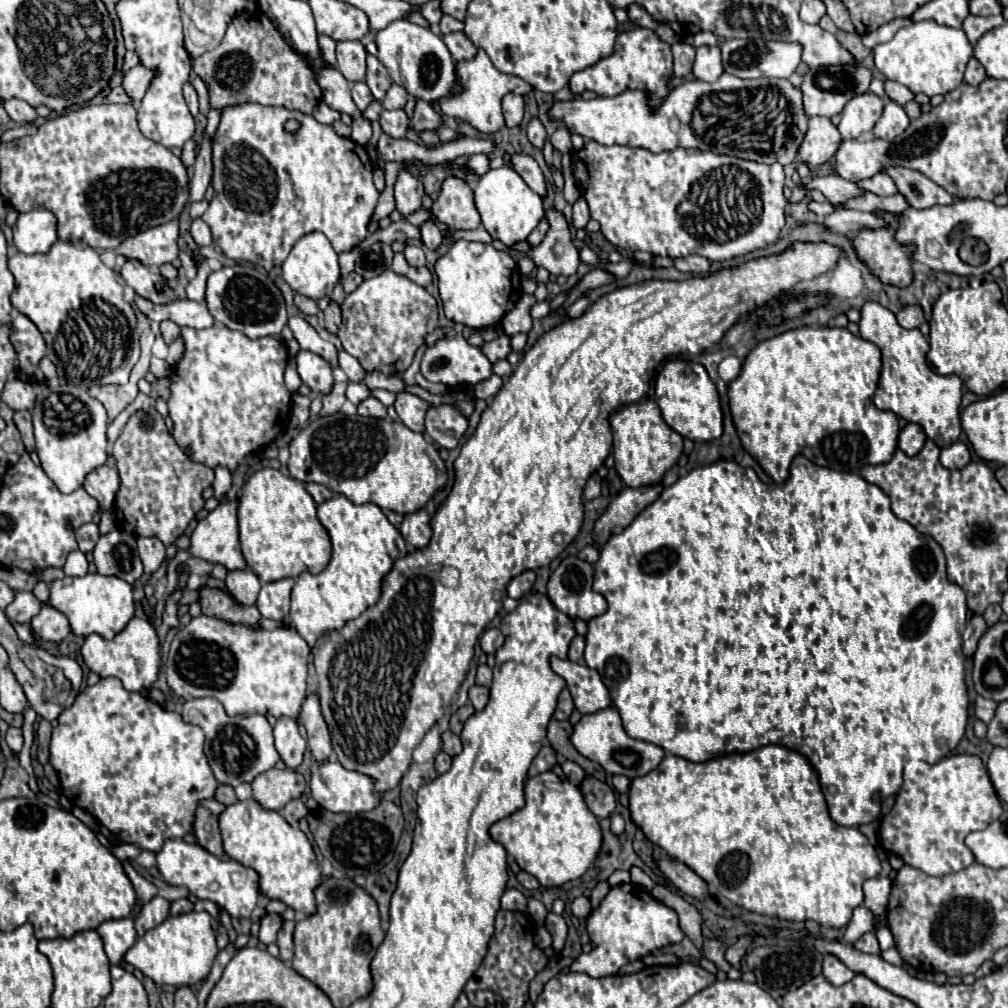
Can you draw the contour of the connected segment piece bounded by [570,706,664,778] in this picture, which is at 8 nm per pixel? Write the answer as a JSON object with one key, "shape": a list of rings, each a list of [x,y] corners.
{"shape":[[[608,706],[604,710],[592,712],[592,714],[584,714],[578,720],[578,724],[574,724],[574,732],[570,734],[570,742],[574,744],[574,748],[582,756],[586,756],[592,762],[598,762],[606,772],[622,774],[626,778],[644,776],[646,772],[652,772],[664,756],[664,750],[658,748],[656,744],[634,740],[628,736],[622,728],[622,720],[620,720],[618,710],[614,706]]]}

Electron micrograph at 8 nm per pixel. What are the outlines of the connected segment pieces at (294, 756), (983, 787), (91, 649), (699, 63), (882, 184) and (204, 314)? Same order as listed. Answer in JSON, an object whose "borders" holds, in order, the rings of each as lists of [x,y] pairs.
{"borders":[[[[280,716],[274,724],[274,742],[280,758],[288,768],[296,768],[302,762],[306,752],[306,740],[298,732],[298,722],[286,716]]],[[[956,754],[942,758],[938,764],[910,760],[904,766],[904,784],[892,810],[880,820],[880,846],[930,876],[958,872],[974,860],[964,838],[974,830],[984,830],[1002,814],[986,766],[978,756]]],[[[132,618],[128,626],[118,632],[112,640],[104,640],[98,634],[86,636],[80,654],[84,658],[84,664],[96,672],[100,678],[116,676],[122,680],[122,686],[128,692],[140,692],[142,688],[150,688],[158,678],[158,666],[160,666],[160,642],[156,636],[156,630],[150,622],[142,618]]],[[[700,46],[696,50],[694,60],[694,76],[704,82],[716,82],[722,76],[722,58],[720,58],[720,46]]],[[[878,172],[876,176],[872,178],[866,178],[866,180],[860,180],[856,182],[862,190],[866,192],[874,192],[878,196],[892,196],[898,192],[898,188],[894,188],[894,180],[890,180],[890,176],[886,176],[886,172]]],[[[136,298],[134,302],[150,320],[156,320],[156,322],[172,318],[172,322],[176,322],[178,326],[190,326],[190,328],[196,328],[196,330],[214,326],[214,318],[210,316],[206,304],[202,304],[202,302],[174,300],[172,304],[158,304],[158,310],[148,300]]]]}

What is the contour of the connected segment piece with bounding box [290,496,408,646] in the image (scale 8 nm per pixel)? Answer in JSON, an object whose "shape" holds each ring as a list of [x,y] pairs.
{"shape":[[[336,496],[318,506],[318,520],[332,540],[332,560],[316,576],[308,572],[298,576],[290,606],[290,622],[308,646],[314,646],[322,632],[338,630],[348,620],[358,618],[368,606],[374,606],[382,592],[382,578],[394,560],[408,554],[402,534],[376,504],[356,506],[346,496]]]}

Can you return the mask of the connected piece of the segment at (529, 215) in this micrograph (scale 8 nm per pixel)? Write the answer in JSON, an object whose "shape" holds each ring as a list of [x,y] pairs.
{"shape":[[[502,166],[486,172],[474,188],[474,204],[482,216],[482,224],[488,234],[494,240],[504,242],[506,246],[526,240],[528,234],[544,218],[542,198],[528,188],[528,184],[518,176],[518,172],[514,172],[512,166]]]}

